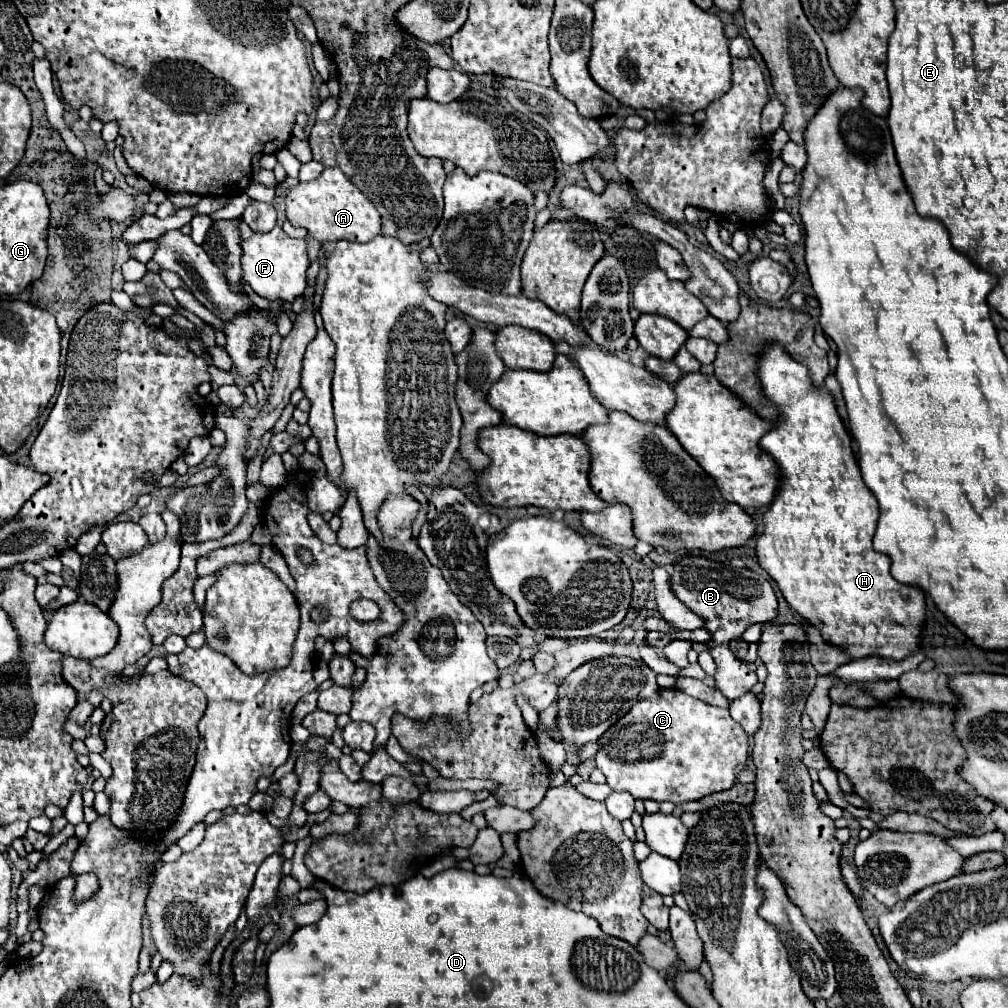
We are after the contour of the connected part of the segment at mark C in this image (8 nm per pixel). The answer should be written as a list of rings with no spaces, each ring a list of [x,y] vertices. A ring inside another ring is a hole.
[[[659,689],[655,695],[647,697],[647,699],[641,699],[623,719],[619,719],[619,723],[611,725],[607,729],[607,733],[603,733],[599,737],[599,751],[597,751],[597,757],[595,757],[595,765],[597,769],[607,777],[607,785],[613,789],[613,791],[627,791],[631,793],[635,799],[641,799],[641,801],[671,801],[671,803],[685,803],[685,801],[697,801],[705,795],[711,795],[715,791],[725,791],[725,789],[731,789],[733,783],[735,783],[735,769],[739,765],[745,765],[745,759],[747,759],[747,753],[749,753],[749,741],[747,741],[747,733],[743,731],[743,727],[739,727],[739,723],[735,723],[729,715],[729,709],[721,709],[721,707],[713,707],[705,701],[699,701],[679,689]]]

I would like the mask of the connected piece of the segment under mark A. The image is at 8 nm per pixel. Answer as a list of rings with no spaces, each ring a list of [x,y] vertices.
[[[325,167],[325,171],[309,181],[299,183],[287,193],[287,219],[295,227],[305,227],[317,241],[347,239],[347,241],[371,241],[381,233],[381,215],[375,205],[347,179],[339,167]]]

